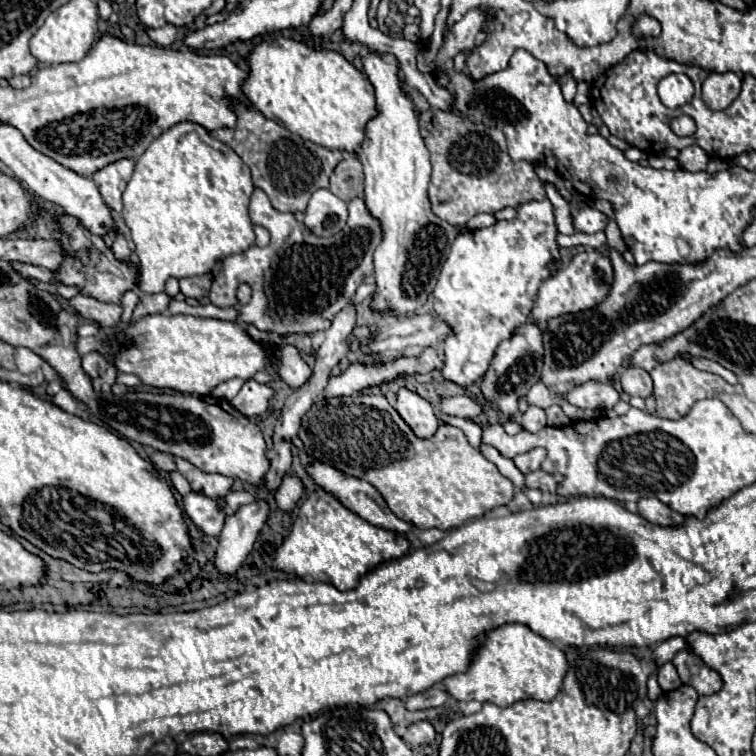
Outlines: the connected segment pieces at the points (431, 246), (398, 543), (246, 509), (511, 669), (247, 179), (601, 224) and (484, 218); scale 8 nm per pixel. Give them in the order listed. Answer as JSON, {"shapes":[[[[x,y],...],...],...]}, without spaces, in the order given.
{"shapes":[[[[367,50],[361,62],[363,72],[375,88],[377,116],[373,116],[365,126],[365,140],[357,158],[365,172],[365,204],[385,230],[385,238],[375,250],[377,296],[371,306],[379,312],[387,310],[403,314],[425,304],[429,292],[433,292],[451,242],[459,234],[459,226],[451,226],[431,212],[427,198],[431,176],[429,150],[419,134],[415,106],[401,90],[399,66],[395,62],[385,62],[375,50]]],[[[315,488],[301,504],[291,536],[275,550],[273,560],[267,560],[267,564],[297,574],[299,578],[329,582],[337,590],[353,590],[369,570],[375,570],[381,562],[405,556],[407,550],[409,540],[403,534],[369,524],[345,508],[335,496],[327,494],[323,488]]],[[[255,500],[247,506],[241,506],[237,514],[225,520],[225,526],[219,534],[219,548],[215,556],[215,566],[219,568],[219,572],[233,574],[243,564],[267,518],[269,502]]],[[[505,624],[485,636],[485,642],[479,646],[477,656],[465,674],[449,676],[443,680],[443,684],[457,700],[491,702],[505,708],[521,700],[553,700],[563,684],[567,670],[569,662],[565,654],[549,640],[523,624]]],[[[179,122],[165,130],[137,160],[133,178],[123,192],[123,220],[131,230],[137,256],[137,286],[141,292],[159,294],[167,278],[187,278],[207,274],[217,260],[241,254],[255,244],[253,222],[249,218],[249,198],[255,186],[245,162],[227,144],[215,140],[203,126]]],[[[583,206],[583,208],[575,210],[575,214],[573,214],[573,226],[575,226],[577,232],[595,234],[595,232],[605,230],[605,226],[607,226],[607,216],[601,214],[599,210],[595,210],[595,208]]],[[[477,214],[477,216],[473,216],[465,226],[469,228],[469,230],[477,230],[477,228],[485,228],[485,226],[491,226],[495,222],[495,218],[493,218],[493,214]]]]}

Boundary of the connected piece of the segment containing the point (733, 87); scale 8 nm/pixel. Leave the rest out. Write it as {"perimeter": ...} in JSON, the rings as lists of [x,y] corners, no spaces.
{"perimeter":[[[709,74],[703,82],[703,100],[711,110],[725,110],[741,92],[737,74]]]}

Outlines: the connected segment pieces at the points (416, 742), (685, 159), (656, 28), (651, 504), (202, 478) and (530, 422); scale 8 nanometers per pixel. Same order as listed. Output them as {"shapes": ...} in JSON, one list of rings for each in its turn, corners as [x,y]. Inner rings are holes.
{"shapes":[[[[429,722],[411,724],[405,732],[405,742],[409,746],[427,746],[435,740],[435,728]]],[[[689,146],[689,148],[683,148],[677,156],[677,162],[681,164],[683,170],[689,170],[689,172],[699,172],[699,170],[705,170],[707,162],[709,162],[709,154],[705,154],[705,150],[701,150],[699,146]]],[[[641,16],[635,26],[633,26],[633,32],[635,34],[641,34],[641,36],[657,36],[661,32],[661,26],[657,20],[649,18],[649,16]]],[[[641,498],[641,500],[637,500],[637,510],[647,522],[659,524],[659,526],[673,526],[673,524],[681,524],[685,520],[681,514],[673,512],[669,506],[665,506],[657,498]]],[[[181,460],[177,464],[177,470],[187,478],[193,492],[201,492],[201,494],[215,498],[215,500],[225,496],[233,486],[233,478],[223,476],[223,474],[207,474],[203,470],[197,470],[193,464],[189,464],[185,460]]],[[[529,406],[527,412],[523,414],[523,428],[527,432],[539,432],[541,428],[547,426],[547,416],[545,416],[545,410],[539,408],[539,406]]]]}

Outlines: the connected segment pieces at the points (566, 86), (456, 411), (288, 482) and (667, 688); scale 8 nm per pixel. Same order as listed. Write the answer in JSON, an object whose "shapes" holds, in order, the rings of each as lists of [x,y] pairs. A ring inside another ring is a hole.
{"shapes":[[[[567,74],[567,76],[562,78],[561,90],[565,100],[572,103],[577,91],[577,83],[573,80],[571,74]],[[568,97],[570,98],[568,99]]],[[[463,394],[463,396],[453,396],[453,398],[447,398],[447,400],[441,400],[441,412],[473,420],[475,416],[479,416],[483,412],[483,404],[479,404],[471,396]]],[[[285,476],[283,478],[283,484],[275,492],[275,500],[277,500],[277,504],[279,504],[281,510],[291,512],[297,506],[297,502],[301,498],[301,492],[303,492],[303,484],[299,482],[299,478]]],[[[671,662],[661,666],[661,670],[659,670],[659,686],[661,686],[663,692],[671,692],[671,690],[677,690],[681,686],[677,670],[675,670],[675,666]]]]}

